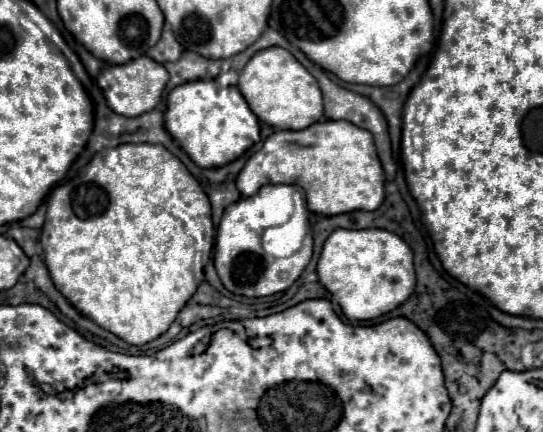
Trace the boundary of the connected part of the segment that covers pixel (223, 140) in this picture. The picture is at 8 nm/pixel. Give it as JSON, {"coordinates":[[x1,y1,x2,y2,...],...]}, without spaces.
{"coordinates":[[194,80,194,82,186,82,186,84,180,84,178,88,174,88,168,94,168,110,164,116,164,124,166,124,166,130,170,132,170,136,174,140,178,140,178,144,184,148,184,152,200,168,218,168,228,162,234,162,248,148,252,148,256,142,260,142,260,122,254,116,254,112,250,112,240,90,236,86,220,88,214,80]]}

